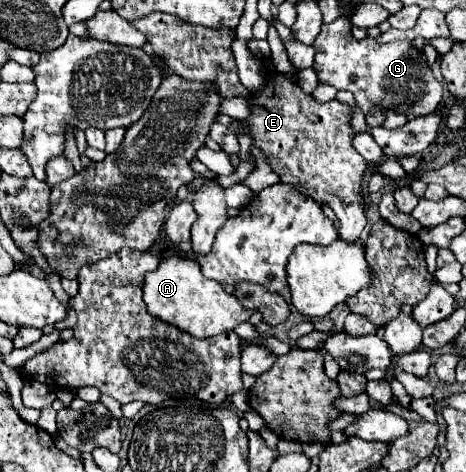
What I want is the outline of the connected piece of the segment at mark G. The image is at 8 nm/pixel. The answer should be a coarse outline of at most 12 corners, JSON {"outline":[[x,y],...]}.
{"outline":[[339,17],[313,41],[319,83],[365,117],[439,109],[443,85],[411,41],[359,41]]}

